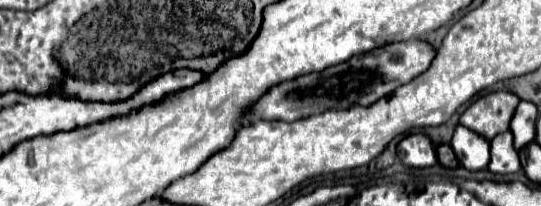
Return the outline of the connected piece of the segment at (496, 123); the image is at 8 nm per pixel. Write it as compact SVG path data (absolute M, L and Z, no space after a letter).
M491 92L477 98L459 118L463 126L479 136L493 140L497 134L509 130L509 122L519 104L519 98L511 92Z

